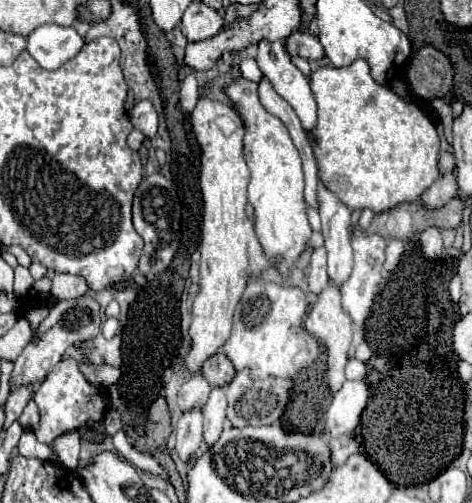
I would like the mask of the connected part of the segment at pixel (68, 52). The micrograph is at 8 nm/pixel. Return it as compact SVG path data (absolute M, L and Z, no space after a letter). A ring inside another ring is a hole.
M40 25L34 33L28 35L28 53L44 69L58 69L70 59L74 59L84 47L84 39L76 33L74 27L62 25Z

